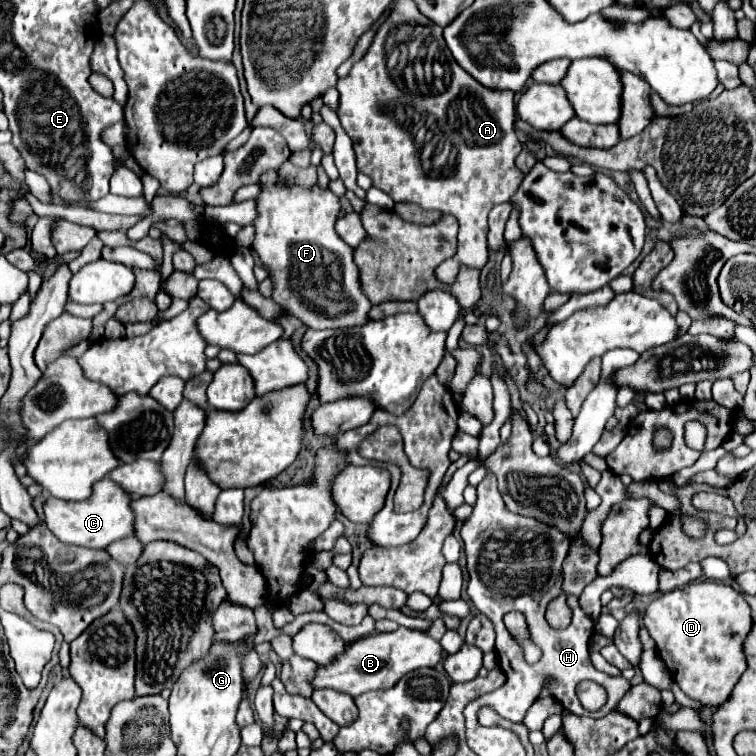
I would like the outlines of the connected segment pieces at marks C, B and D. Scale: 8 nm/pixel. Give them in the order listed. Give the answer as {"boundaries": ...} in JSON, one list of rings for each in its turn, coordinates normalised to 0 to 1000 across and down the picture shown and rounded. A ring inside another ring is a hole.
{"boundaries":[[[[144,632],[126,640],[126,651],[110,664],[89,664],[73,656],[62,656],[57,664],[57,683],[62,698],[86,720],[104,720],[115,725],[139,725],[152,714],[168,712],[176,706],[176,677],[171,672],[173,656],[163,651]]],[[[530,828],[522,836],[493,836],[459,852],[456,862],[443,868],[443,873],[438,873],[433,884],[419,881],[417,894],[411,897],[411,910],[440,910],[470,923],[488,913],[517,910],[533,892],[557,881],[575,881],[581,873],[583,852],[554,833],[541,833]]],[[[914,770],[861,794],[851,810],[853,831],[898,910],[930,934],[956,931],[985,886],[983,847],[996,828],[980,783],[956,770]]]]}

